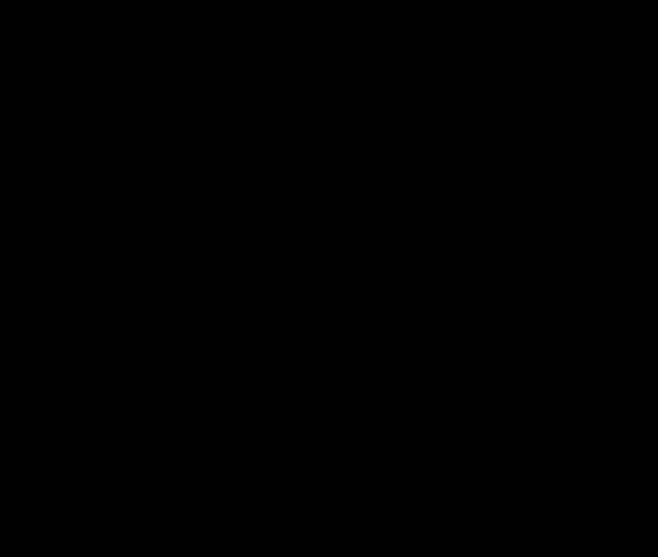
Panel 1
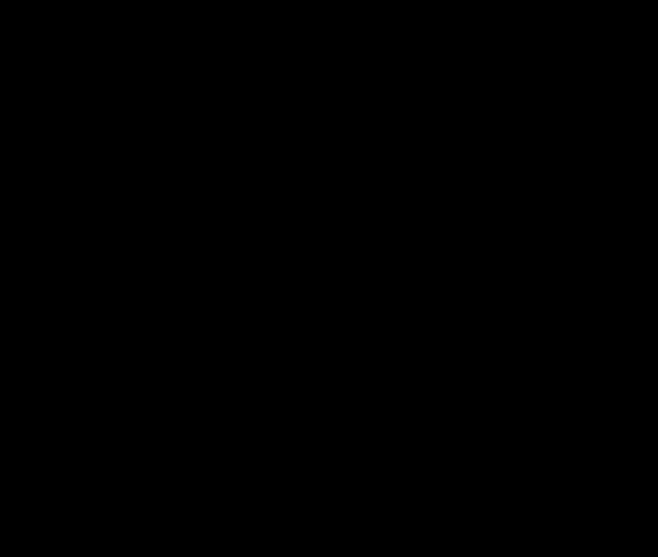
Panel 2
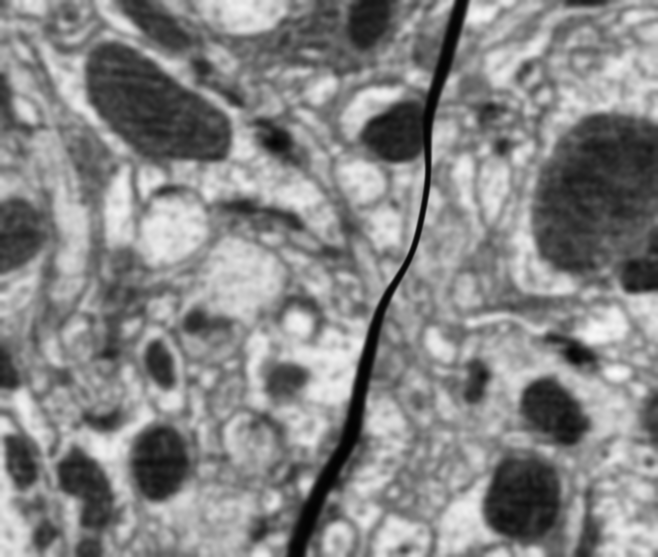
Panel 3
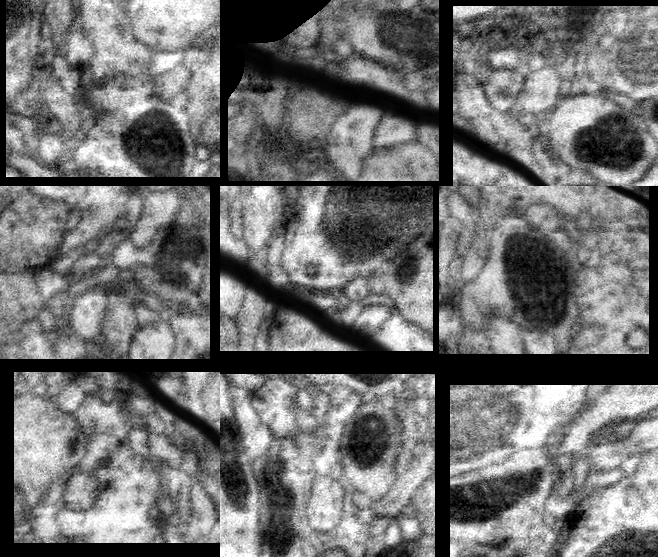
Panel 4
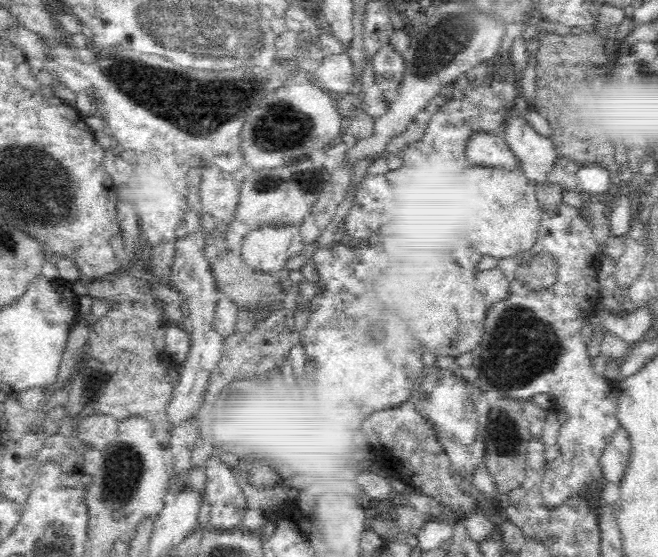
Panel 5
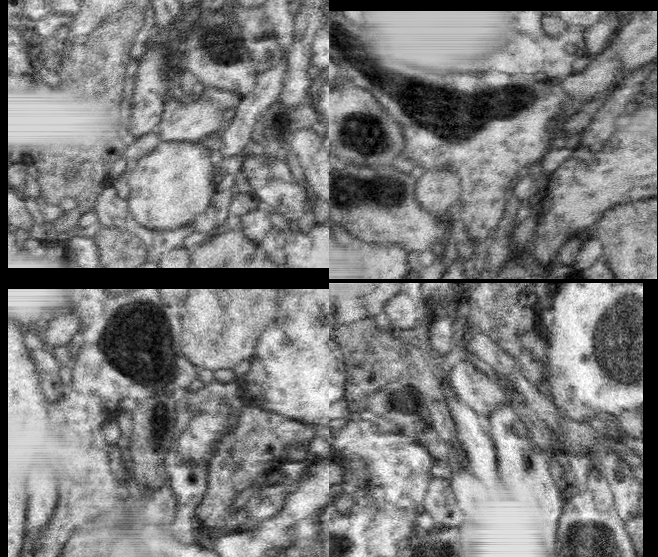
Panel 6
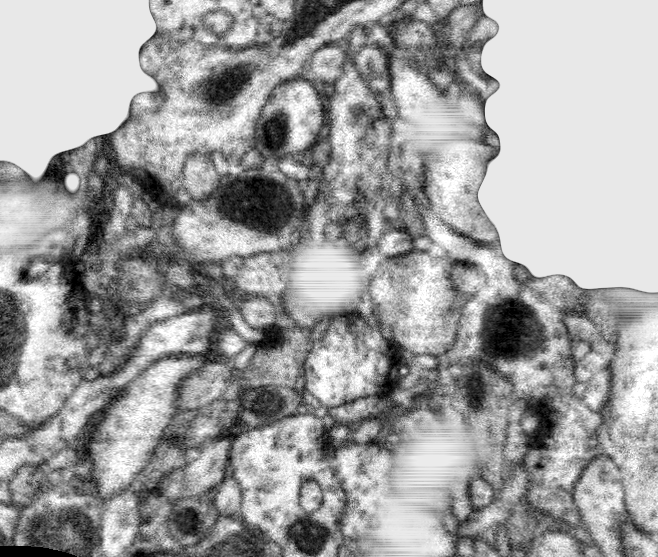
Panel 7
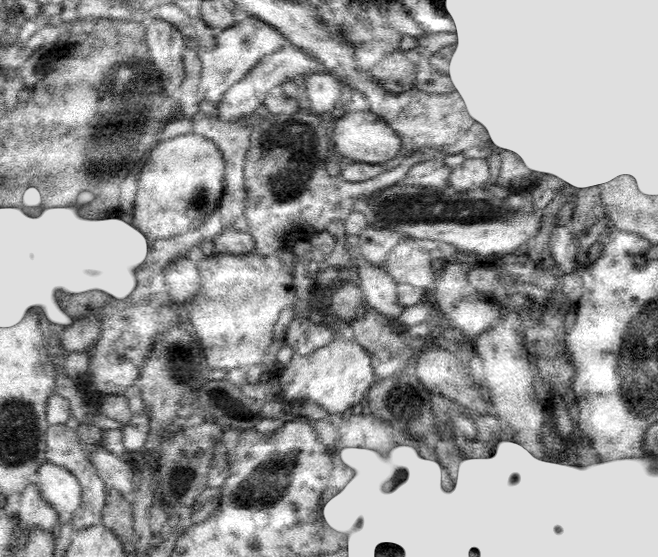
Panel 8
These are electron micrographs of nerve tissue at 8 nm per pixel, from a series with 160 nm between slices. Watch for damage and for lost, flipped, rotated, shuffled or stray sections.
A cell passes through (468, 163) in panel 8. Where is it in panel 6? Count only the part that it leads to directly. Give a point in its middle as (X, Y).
(438, 191)

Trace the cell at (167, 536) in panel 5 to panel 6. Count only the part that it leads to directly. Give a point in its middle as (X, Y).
(472, 495)

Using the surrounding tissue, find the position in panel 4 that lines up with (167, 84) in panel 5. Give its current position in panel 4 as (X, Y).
(493, 484)

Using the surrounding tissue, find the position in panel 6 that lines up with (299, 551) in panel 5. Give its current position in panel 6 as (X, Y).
(361, 548)

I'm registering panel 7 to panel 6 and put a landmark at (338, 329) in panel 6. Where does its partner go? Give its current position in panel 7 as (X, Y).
(309, 330)

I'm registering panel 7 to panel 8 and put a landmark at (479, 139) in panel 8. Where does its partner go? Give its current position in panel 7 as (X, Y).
(188, 122)

